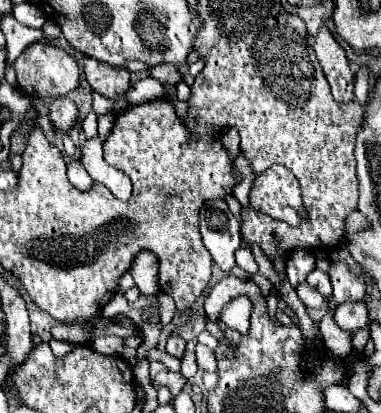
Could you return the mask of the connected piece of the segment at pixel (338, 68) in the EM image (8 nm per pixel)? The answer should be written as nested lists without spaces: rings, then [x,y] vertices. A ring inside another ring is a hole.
[[[320,27],[320,31],[316,33],[314,51],[316,51],[316,57],[322,65],[322,71],[330,83],[334,99],[338,103],[352,101],[354,73],[350,71],[344,49],[338,45],[338,41],[332,37],[332,33],[326,27]]]

